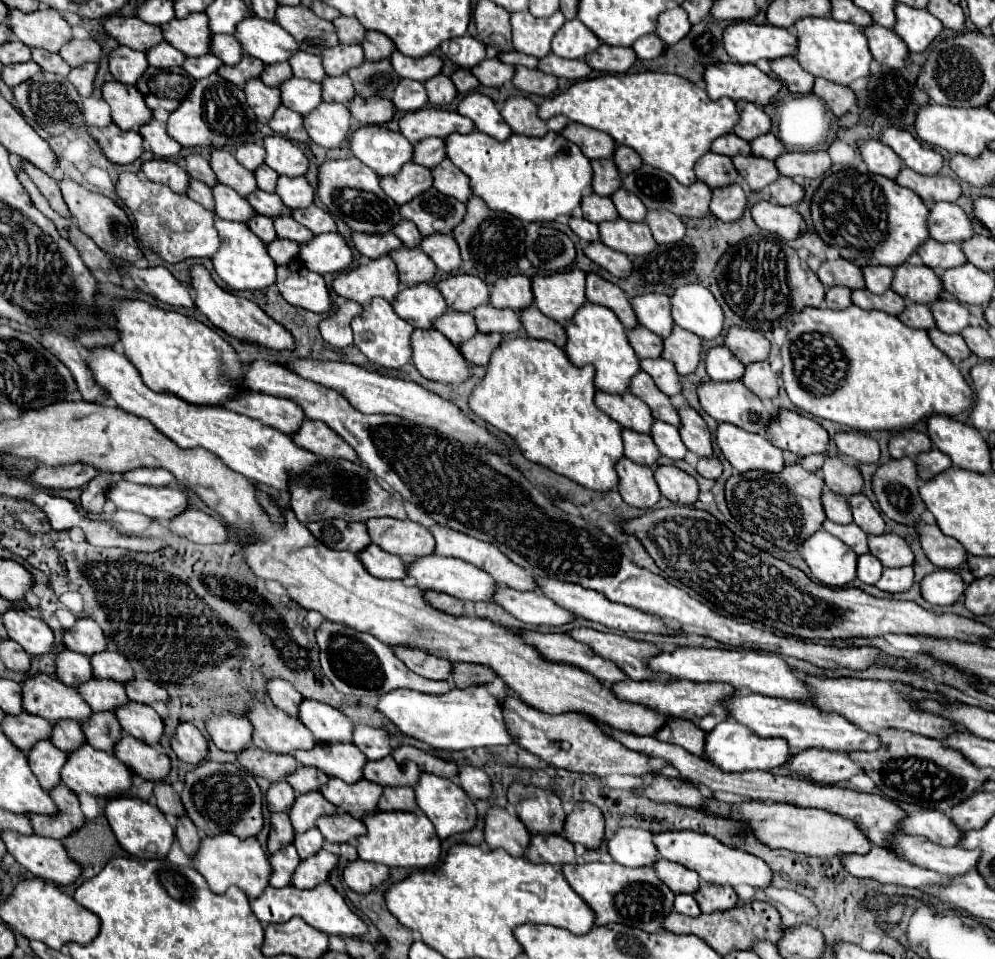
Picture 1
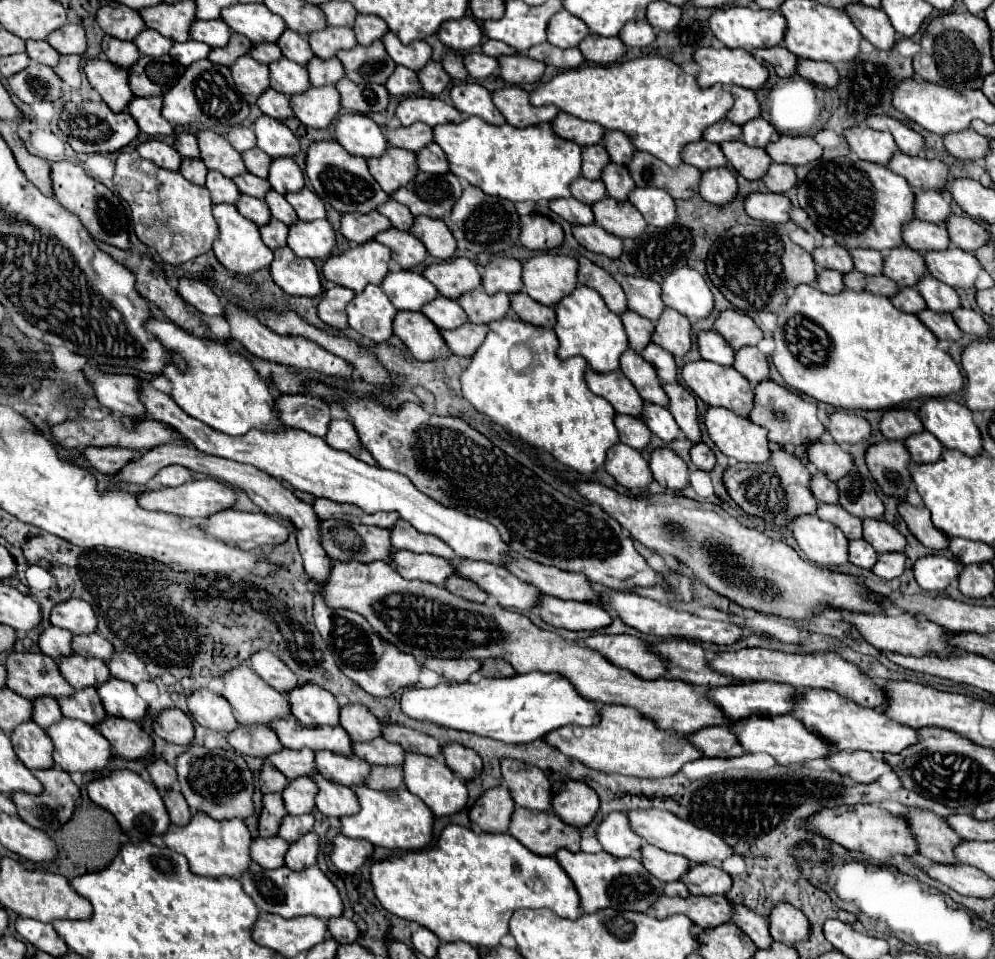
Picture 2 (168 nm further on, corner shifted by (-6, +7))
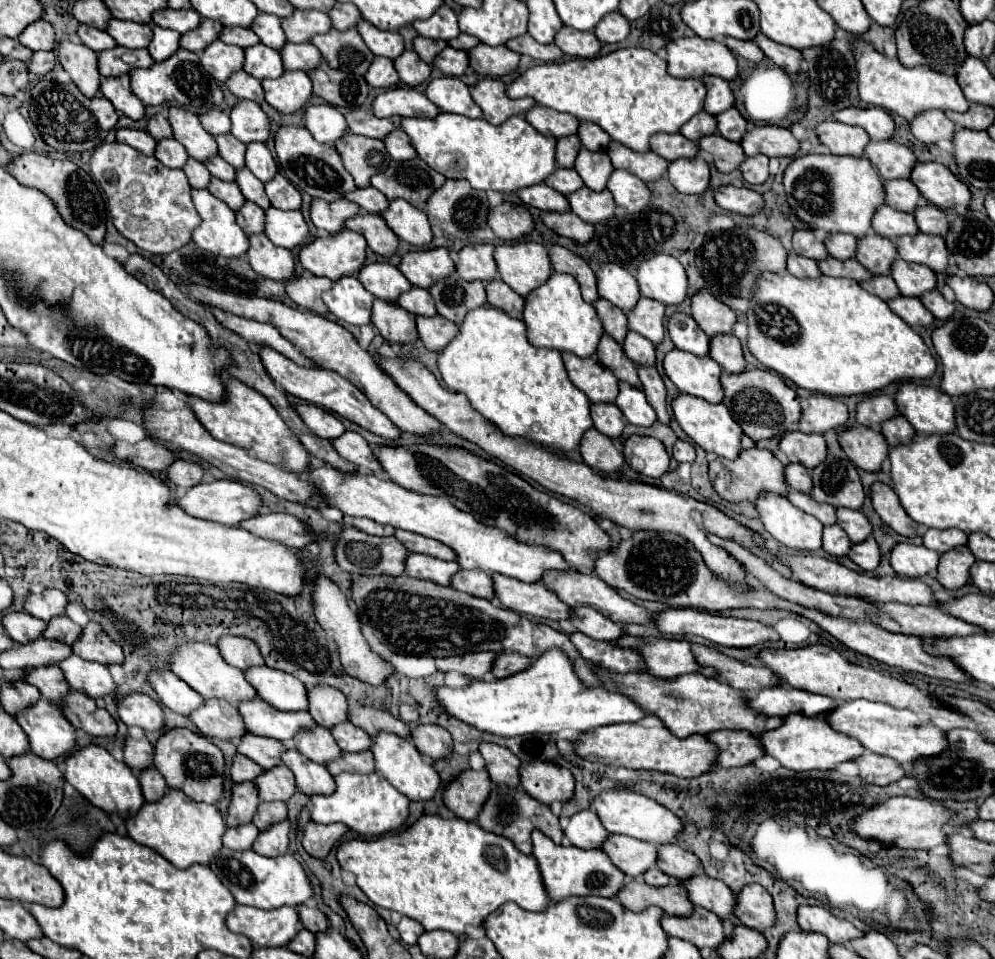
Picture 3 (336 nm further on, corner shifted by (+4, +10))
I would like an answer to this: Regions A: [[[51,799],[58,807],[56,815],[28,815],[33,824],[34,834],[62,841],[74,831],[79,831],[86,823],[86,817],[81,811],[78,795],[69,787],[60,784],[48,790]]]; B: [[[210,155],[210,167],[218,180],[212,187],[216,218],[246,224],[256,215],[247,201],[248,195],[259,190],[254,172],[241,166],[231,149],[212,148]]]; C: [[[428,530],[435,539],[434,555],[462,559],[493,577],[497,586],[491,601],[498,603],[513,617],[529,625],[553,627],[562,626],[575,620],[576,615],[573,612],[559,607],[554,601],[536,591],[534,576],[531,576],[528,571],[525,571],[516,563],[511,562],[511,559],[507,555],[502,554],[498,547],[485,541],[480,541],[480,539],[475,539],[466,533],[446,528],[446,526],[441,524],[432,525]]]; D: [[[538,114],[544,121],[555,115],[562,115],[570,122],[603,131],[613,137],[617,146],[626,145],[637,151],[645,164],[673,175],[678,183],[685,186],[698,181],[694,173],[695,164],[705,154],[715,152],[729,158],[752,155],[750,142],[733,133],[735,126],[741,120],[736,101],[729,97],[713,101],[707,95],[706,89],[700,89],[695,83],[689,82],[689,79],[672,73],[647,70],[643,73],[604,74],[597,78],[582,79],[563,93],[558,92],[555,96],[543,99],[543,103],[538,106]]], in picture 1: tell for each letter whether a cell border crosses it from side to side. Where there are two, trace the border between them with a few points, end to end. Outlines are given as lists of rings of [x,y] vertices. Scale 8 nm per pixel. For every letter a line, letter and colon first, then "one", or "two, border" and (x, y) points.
A: one
B: two, border (218, 182), (230, 186), (246, 198)
C: two, border (497, 585), (511, 586), (516, 590), (535, 590)
D: two, border (732, 133), (729, 132), (719, 136), (710, 145), (712, 151)

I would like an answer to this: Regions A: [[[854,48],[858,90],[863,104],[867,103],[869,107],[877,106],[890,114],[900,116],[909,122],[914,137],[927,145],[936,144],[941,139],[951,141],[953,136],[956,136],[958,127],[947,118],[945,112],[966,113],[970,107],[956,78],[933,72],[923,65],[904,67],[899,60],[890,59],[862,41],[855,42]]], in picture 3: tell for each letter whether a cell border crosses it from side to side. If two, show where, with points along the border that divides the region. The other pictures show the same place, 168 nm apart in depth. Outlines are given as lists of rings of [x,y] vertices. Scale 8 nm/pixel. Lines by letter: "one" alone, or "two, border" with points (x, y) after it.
A: two, border (944, 112), (935, 108), (929, 109), (921, 112), (909, 122)

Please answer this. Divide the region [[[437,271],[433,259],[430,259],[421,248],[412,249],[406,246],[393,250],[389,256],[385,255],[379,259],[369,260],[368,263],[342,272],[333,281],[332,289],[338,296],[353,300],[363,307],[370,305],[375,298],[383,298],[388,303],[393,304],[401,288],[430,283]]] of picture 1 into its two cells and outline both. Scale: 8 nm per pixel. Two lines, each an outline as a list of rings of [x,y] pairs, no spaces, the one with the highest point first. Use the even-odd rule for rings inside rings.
[[[402,247],[393,250],[388,257],[397,265],[402,288],[430,283],[438,271],[433,259],[430,259],[421,248]]]
[[[388,255],[379,257],[379,259],[369,260],[368,263],[342,272],[342,274],[336,277],[332,285],[332,289],[335,290],[334,292],[338,296],[340,295],[347,300],[353,300],[363,307],[370,305],[375,298],[383,298],[388,303],[393,304],[402,288],[397,265]]]

